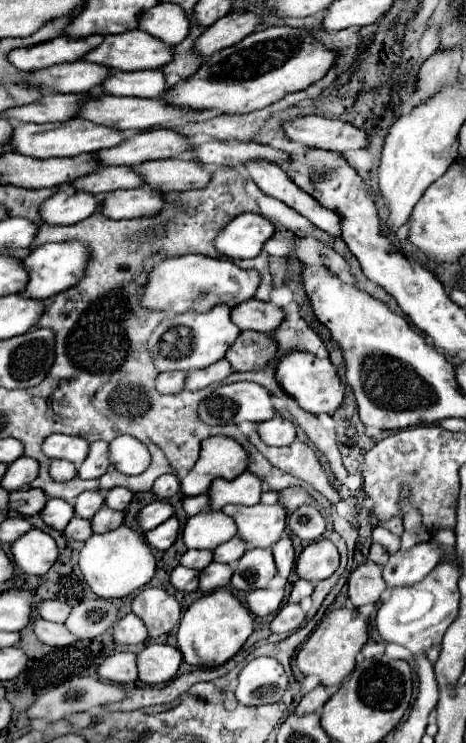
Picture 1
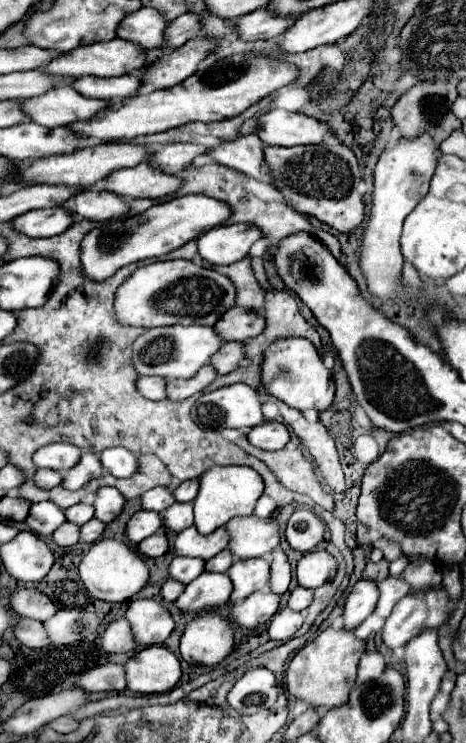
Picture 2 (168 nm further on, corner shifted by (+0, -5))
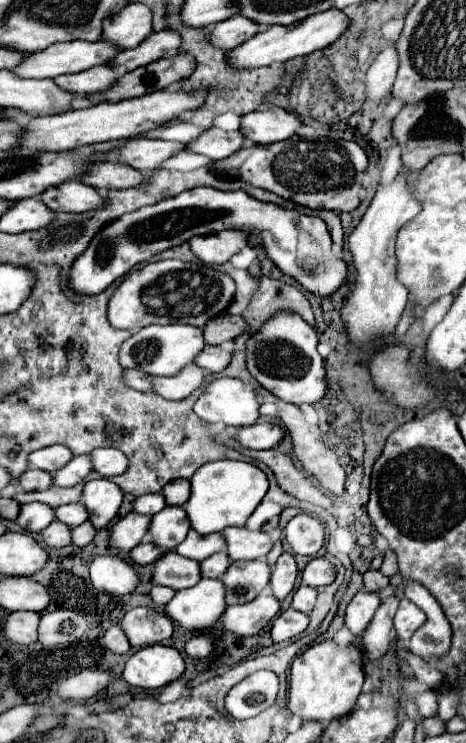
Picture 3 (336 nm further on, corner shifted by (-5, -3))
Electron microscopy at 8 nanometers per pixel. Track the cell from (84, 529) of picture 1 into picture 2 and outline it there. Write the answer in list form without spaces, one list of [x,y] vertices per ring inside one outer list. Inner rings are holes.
[[[64,522],[62,526],[58,526],[52,534],[52,540],[58,546],[74,546],[80,540],[80,526],[72,524],[72,522]]]

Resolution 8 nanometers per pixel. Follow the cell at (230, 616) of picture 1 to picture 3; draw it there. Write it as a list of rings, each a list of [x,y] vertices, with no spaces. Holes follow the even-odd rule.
[[[199,634],[199,636],[193,636],[185,644],[185,654],[191,656],[191,658],[207,658],[213,652],[213,648],[215,648],[213,640],[205,634]]]

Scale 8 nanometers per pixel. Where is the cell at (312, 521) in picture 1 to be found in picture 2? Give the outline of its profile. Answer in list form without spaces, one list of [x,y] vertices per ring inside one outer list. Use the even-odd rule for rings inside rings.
[[[298,510],[286,524],[286,540],[298,552],[310,552],[324,536],[324,522],[310,510]]]

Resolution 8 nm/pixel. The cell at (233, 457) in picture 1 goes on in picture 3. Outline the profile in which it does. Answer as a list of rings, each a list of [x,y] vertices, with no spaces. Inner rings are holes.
[[[171,480],[165,488],[163,488],[163,496],[167,498],[169,506],[183,506],[189,496],[191,496],[191,484],[189,480]]]

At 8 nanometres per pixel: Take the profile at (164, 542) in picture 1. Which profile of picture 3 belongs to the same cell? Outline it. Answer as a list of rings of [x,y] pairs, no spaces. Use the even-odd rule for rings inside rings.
[[[153,542],[139,544],[139,546],[135,546],[135,548],[129,552],[129,556],[131,556],[131,560],[133,560],[135,564],[151,564],[151,562],[155,562],[161,554],[163,554],[161,548],[155,546]]]

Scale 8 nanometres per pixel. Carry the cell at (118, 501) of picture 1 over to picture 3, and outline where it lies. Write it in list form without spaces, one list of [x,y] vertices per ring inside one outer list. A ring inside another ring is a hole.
[[[107,478],[89,480],[83,488],[83,504],[87,506],[89,520],[95,528],[105,528],[117,516],[121,502],[121,488]]]

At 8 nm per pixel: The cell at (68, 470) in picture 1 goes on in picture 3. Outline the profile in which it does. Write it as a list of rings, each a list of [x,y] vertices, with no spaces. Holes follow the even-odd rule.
[[[27,470],[19,482],[23,490],[47,490],[53,484],[53,476],[45,470]]]

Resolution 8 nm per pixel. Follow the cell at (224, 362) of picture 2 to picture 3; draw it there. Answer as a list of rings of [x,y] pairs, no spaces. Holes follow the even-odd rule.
[[[207,346],[207,350],[203,350],[199,358],[195,358],[195,364],[203,366],[203,370],[207,372],[221,372],[223,368],[229,366],[229,362],[231,362],[231,352],[225,352],[219,346]]]

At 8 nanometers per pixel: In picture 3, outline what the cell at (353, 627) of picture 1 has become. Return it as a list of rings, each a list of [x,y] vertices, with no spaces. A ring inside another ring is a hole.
[[[323,640],[307,648],[291,664],[291,682],[287,708],[293,714],[299,714],[303,720],[329,722],[331,718],[341,718],[349,714],[357,702],[357,696],[363,686],[363,652],[359,646],[339,646],[335,640]]]

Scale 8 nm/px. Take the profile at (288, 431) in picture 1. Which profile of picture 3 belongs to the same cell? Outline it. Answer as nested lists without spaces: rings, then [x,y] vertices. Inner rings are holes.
[[[257,422],[253,426],[245,426],[239,430],[237,440],[251,450],[265,450],[265,448],[275,448],[281,444],[285,432],[279,424],[273,422]]]

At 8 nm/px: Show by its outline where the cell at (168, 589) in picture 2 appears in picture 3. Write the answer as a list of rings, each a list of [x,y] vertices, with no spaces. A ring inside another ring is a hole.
[[[153,586],[153,590],[151,590],[153,602],[157,602],[157,604],[161,604],[161,606],[165,606],[173,596],[175,596],[175,590],[171,590],[171,588],[167,588],[167,586]]]

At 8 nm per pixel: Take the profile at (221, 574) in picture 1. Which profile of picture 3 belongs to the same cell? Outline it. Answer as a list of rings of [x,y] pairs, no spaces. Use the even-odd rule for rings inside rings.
[[[201,578],[199,584],[179,590],[165,612],[183,628],[203,630],[215,624],[225,608],[225,584],[215,578]]]

